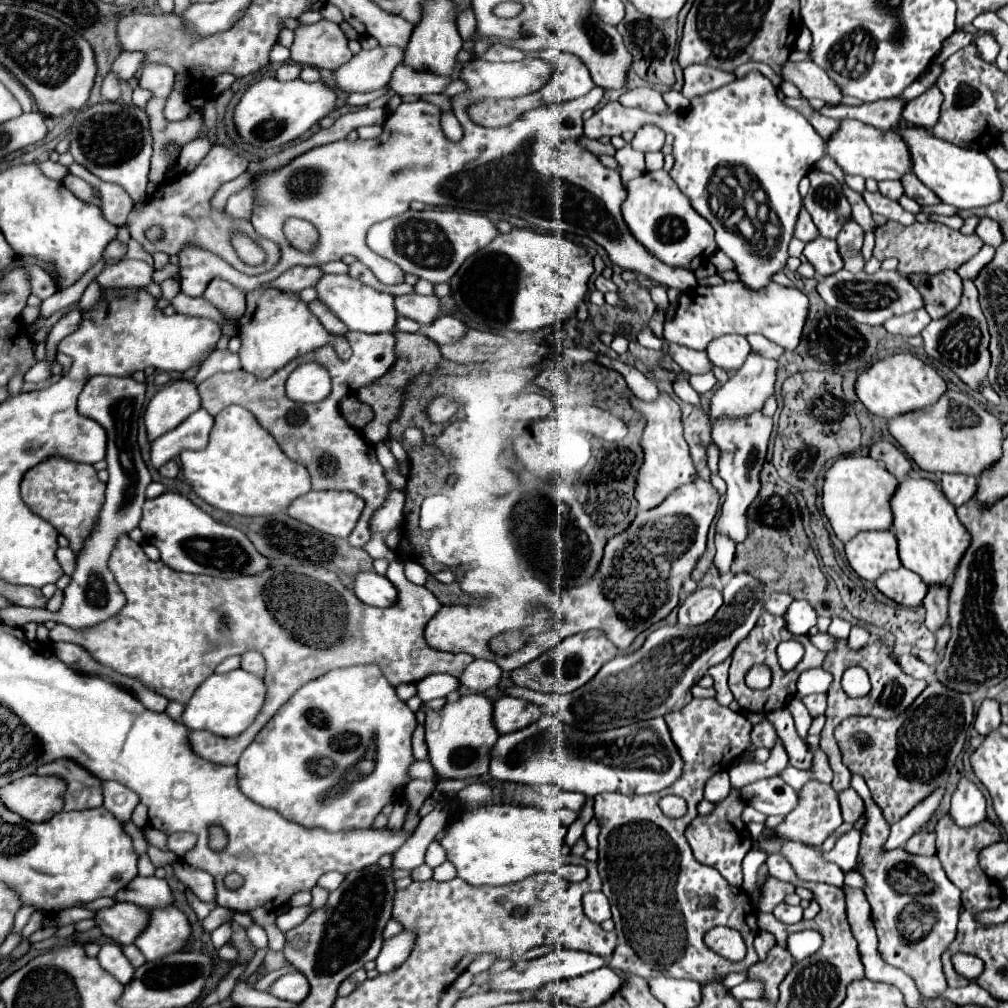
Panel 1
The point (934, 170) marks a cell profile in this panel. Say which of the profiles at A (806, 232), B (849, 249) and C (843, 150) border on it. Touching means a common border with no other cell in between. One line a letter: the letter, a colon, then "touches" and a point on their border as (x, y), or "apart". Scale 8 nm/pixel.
A: apart
B: apart
C: touches (906, 146)

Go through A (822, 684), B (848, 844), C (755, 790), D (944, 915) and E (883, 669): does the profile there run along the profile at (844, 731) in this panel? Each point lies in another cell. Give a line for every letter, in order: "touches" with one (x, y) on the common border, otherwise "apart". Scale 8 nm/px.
A: apart
B: apart
C: apart
D: touches (873, 798)
E: touches (867, 716)

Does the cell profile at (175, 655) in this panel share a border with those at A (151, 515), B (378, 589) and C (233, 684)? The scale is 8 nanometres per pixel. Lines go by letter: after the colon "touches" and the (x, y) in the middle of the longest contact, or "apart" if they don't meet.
A: touches (211, 575)
B: touches (375, 606)
C: touches (246, 727)

